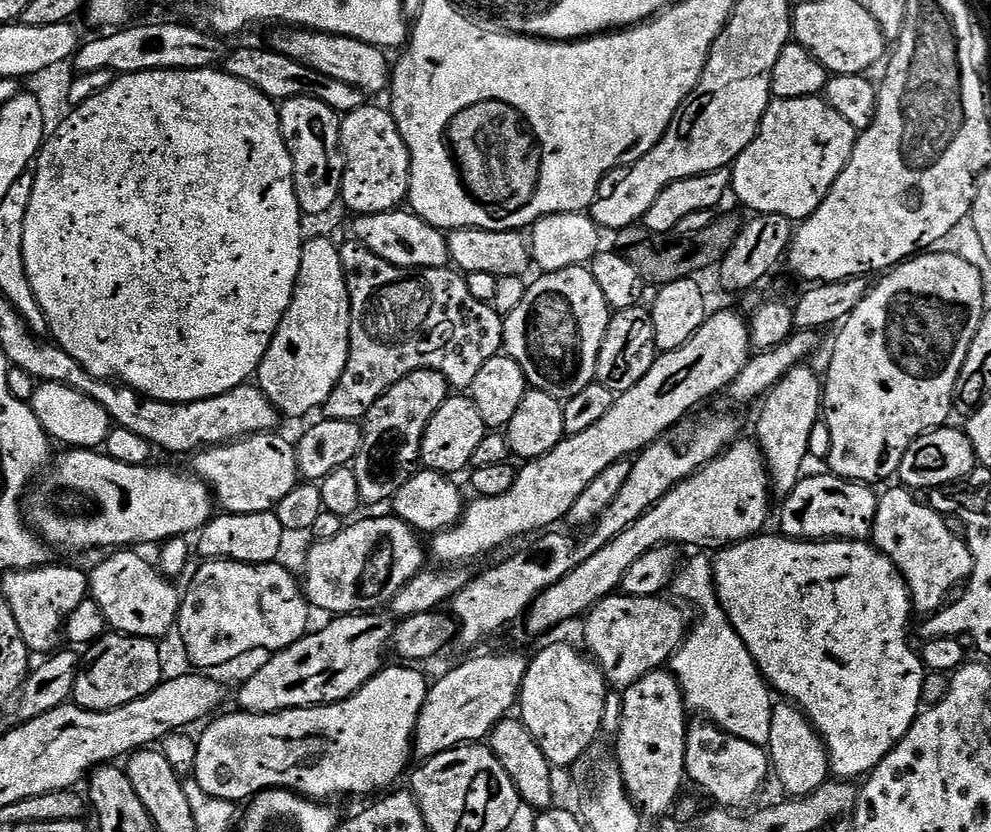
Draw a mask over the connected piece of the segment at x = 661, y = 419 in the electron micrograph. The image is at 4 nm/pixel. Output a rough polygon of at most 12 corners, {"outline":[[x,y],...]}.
{"outline":[[711,313],[600,421],[431,537],[464,566],[559,525],[602,470],[723,393],[749,321]]}

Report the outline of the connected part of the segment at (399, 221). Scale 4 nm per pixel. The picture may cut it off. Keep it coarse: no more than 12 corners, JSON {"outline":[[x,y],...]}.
{"outline":[[411,210],[357,215],[352,232],[399,268],[447,268],[448,236]]}

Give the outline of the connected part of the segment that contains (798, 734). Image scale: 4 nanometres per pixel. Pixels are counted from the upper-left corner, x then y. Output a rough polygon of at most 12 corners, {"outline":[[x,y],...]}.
{"outline":[[791,702],[772,709],[766,745],[785,797],[814,794],[830,761]]}

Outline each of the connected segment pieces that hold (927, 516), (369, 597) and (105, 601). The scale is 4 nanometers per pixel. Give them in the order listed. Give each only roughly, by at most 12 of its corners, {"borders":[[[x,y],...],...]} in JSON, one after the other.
{"borders":[[[909,489],[878,499],[871,543],[913,605],[971,576],[967,543]],[[395,514],[313,543],[313,609],[372,614],[425,571],[426,544]],[[136,550],[90,572],[109,629],[159,641],[181,589]]]}

